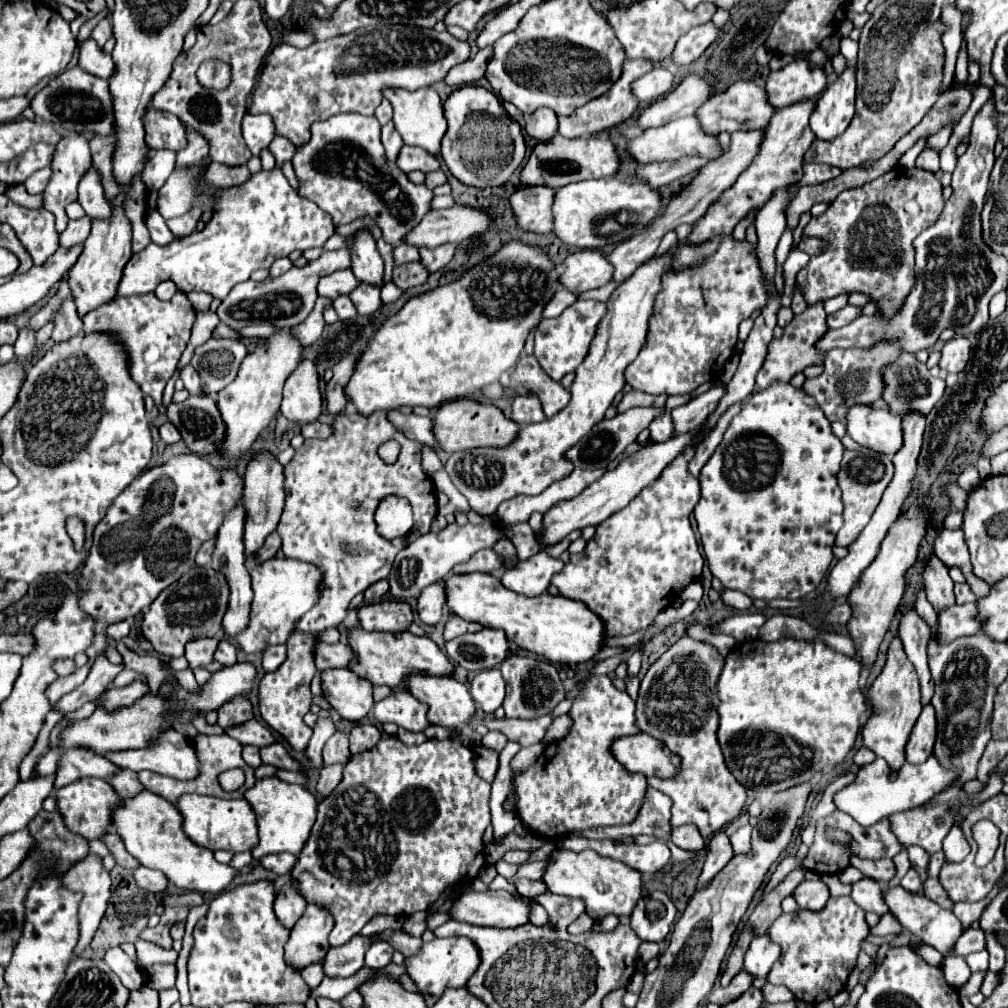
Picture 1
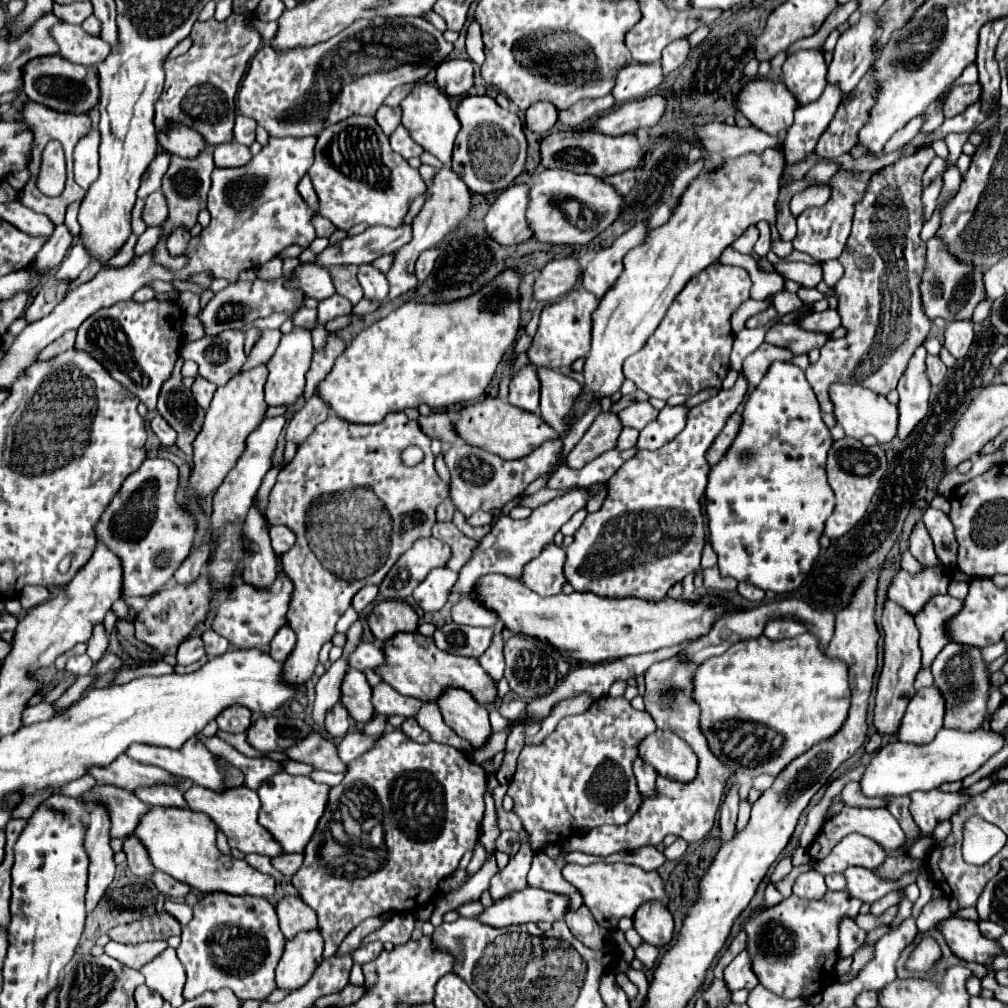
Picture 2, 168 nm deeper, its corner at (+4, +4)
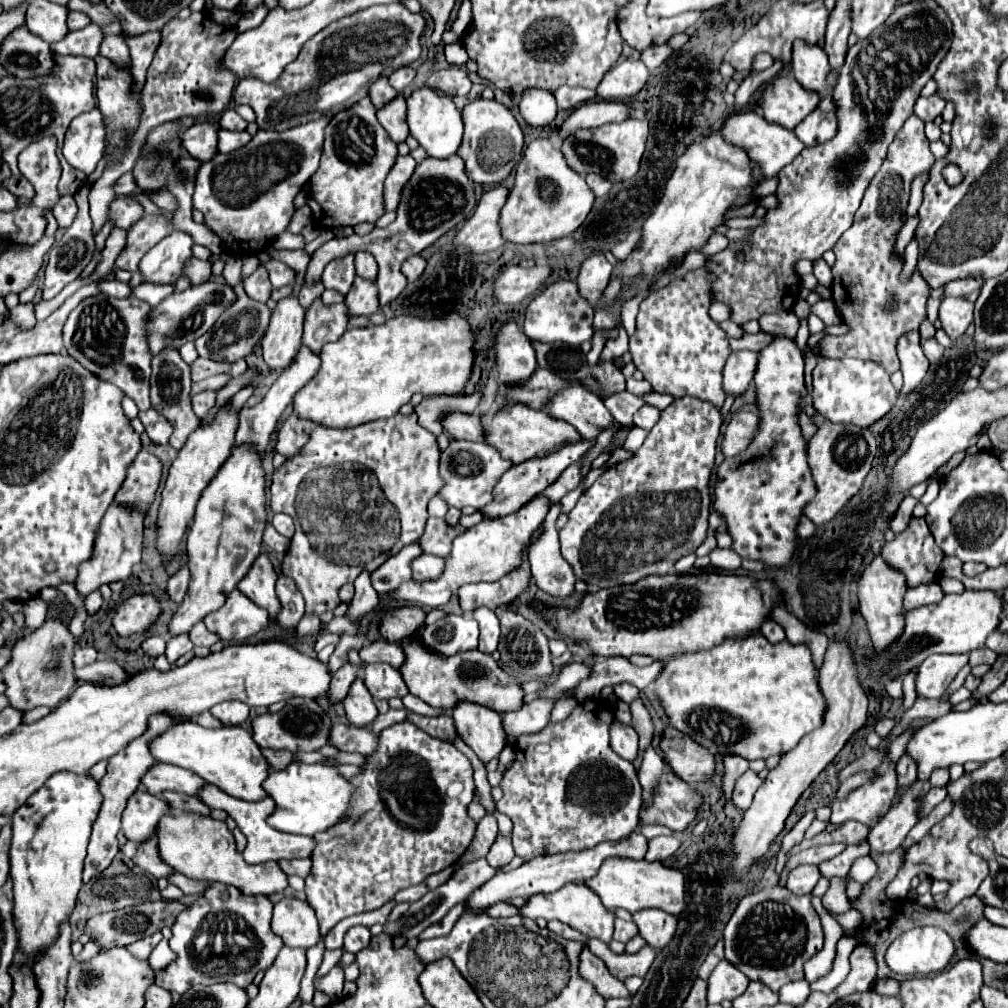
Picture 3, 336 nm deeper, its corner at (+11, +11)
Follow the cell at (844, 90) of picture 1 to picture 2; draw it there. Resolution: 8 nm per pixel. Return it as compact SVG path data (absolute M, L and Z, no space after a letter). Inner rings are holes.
M871 13L839 37L827 71L827 83L837 87L843 95L849 95L869 69L877 29L879 21L875 13Z

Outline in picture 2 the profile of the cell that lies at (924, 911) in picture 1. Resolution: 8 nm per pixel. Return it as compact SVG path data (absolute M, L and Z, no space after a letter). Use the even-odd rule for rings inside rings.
M949 917L941 923L937 923L937 931L947 941L949 949L955 957L963 961L975 961L975 963L989 963L991 959L1001 953L1001 947L995 941L985 939L979 933L979 927L971 919L961 917Z

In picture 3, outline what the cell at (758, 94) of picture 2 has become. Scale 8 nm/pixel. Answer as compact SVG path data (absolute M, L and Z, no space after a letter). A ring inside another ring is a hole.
M780 76L766 88L760 108L768 122L794 130L818 104L820 96L816 92L804 90L792 76Z

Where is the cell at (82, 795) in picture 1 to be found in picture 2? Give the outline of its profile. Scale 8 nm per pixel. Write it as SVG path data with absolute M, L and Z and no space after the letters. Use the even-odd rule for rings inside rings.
M95 785L81 795L81 801L105 807L111 821L109 835L119 839L131 835L139 823L139 817L149 809L131 791L113 785Z

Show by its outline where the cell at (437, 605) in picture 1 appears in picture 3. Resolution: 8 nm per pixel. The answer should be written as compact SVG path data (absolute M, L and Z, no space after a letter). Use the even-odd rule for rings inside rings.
M420 554L418 558L412 560L412 578L424 580L424 578L436 578L444 570L444 560L430 556L430 554Z

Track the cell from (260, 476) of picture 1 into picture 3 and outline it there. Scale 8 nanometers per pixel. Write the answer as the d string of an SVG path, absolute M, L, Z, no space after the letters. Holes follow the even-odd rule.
M262 552L260 558L256 558L256 562L252 564L252 570L248 570L248 574L240 580L238 590L244 592L256 606L266 608L270 618L274 620L282 608L274 586L276 586L276 572L268 556Z

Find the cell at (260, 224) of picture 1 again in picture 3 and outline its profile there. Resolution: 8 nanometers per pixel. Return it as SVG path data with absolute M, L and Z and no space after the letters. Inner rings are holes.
M330 116L284 132L258 130L240 150L216 154L216 158L200 164L192 202L204 214L204 224L216 232L234 254L242 254L242 250L244 254L260 252L274 236L286 230L296 210L296 194L318 170L328 122Z

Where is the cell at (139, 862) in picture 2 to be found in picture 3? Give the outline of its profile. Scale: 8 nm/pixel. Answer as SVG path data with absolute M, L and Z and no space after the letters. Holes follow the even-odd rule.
M150 838L148 842L140 844L138 854L134 856L134 864L138 864L140 868L144 868L146 872L150 872L156 878L166 878L172 872L172 866L168 866L158 852L158 838Z

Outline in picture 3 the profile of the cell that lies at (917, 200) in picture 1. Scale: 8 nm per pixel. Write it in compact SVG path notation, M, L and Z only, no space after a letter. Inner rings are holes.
M912 116L890 144L888 156L880 172L870 182L864 200L854 216L854 224L840 236L834 246L836 264L832 268L832 296L842 322L846 322L852 330L844 336L822 338L820 346L824 358L874 360L890 372L896 372L900 368L896 356L896 338L900 338L904 330L918 328L926 318L926 300L930 296L930 290L918 272L914 272L908 284L902 284L898 280L902 260L896 260L892 256L892 248L898 230L906 222L910 184L916 176L928 172L932 164L934 156L928 148L924 122L918 116Z

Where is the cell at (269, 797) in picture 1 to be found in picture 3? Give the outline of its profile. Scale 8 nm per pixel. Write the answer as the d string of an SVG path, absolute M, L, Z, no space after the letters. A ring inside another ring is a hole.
M298 762L286 766L280 772L272 772L264 782L264 788L268 788L268 794L276 802L276 810L268 818L268 824L280 832L304 834L304 836L326 832L328 828L348 818L350 798L356 792L356 786L352 786L338 772L336 766L298 764Z

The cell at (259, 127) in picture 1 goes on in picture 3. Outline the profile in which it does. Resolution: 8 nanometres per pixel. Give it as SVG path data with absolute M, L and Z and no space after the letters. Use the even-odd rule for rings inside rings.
M226 108L220 116L220 126L226 130L244 130L248 122L240 114L236 114L232 108Z

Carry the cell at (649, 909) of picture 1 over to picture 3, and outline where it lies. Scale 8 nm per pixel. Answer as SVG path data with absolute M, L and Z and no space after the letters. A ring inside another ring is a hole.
M640 910L640 914L634 914L634 922L648 946L664 948L676 932L678 916L660 910Z

